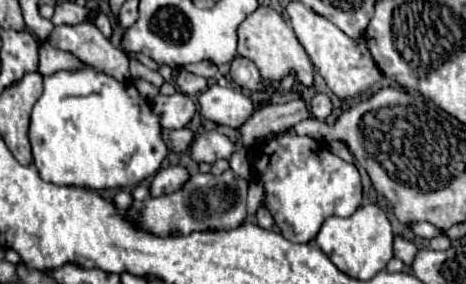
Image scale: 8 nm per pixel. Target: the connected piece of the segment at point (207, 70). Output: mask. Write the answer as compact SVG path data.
M201 61L201 63L193 63L193 65L183 67L183 71L189 71L189 73L195 73L195 75L201 75L201 77L209 79L209 77L213 77L217 73L217 67L213 63Z

